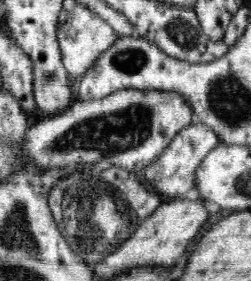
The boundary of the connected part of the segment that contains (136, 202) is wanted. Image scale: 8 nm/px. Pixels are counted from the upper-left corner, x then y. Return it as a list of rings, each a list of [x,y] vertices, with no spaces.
[[[112,165],[111,168],[104,170],[101,178],[114,185],[116,189],[120,186],[120,193],[126,197],[126,201],[134,208],[139,219],[152,215],[156,209],[162,205],[160,194],[143,181],[142,177],[136,177],[137,172],[119,168]]]

